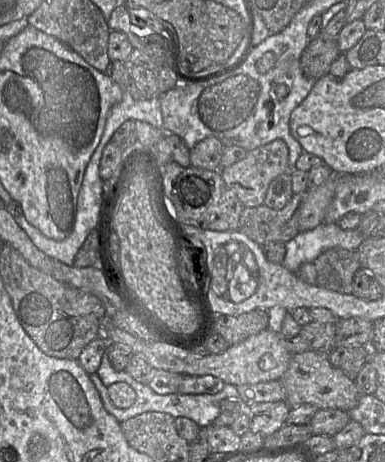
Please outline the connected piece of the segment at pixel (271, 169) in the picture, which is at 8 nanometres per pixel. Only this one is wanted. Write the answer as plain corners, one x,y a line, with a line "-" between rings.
282,139
248,151
246,157
233,165
220,170
226,185
235,191
244,207
257,207
264,204
271,181
277,176
290,172
288,165
289,148

